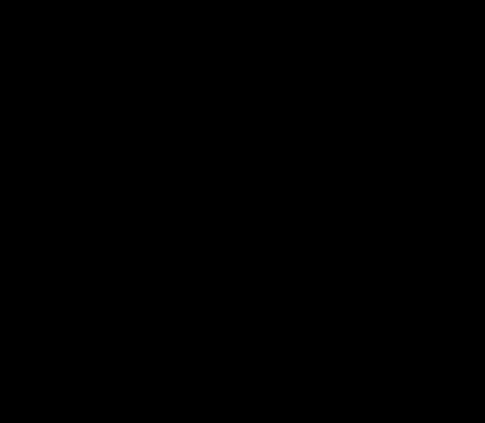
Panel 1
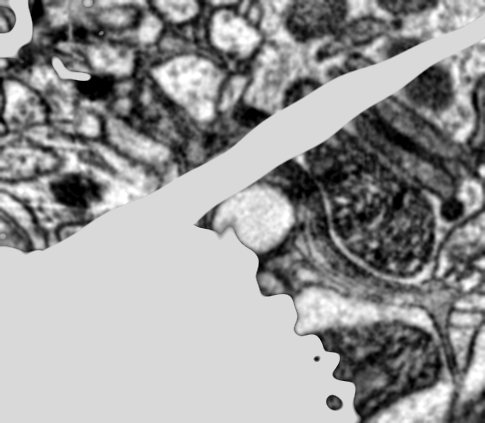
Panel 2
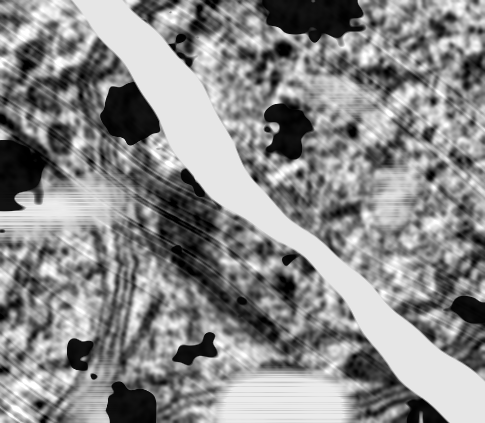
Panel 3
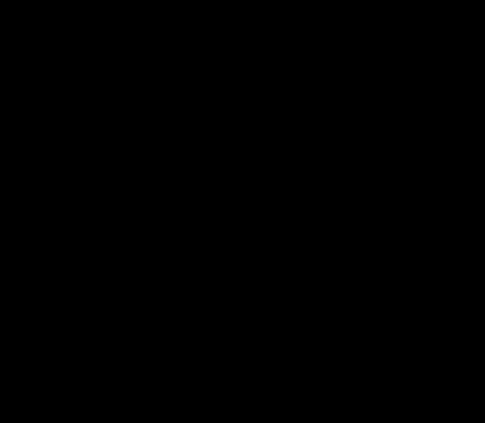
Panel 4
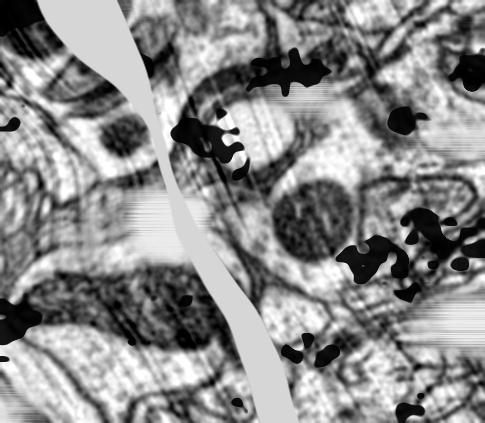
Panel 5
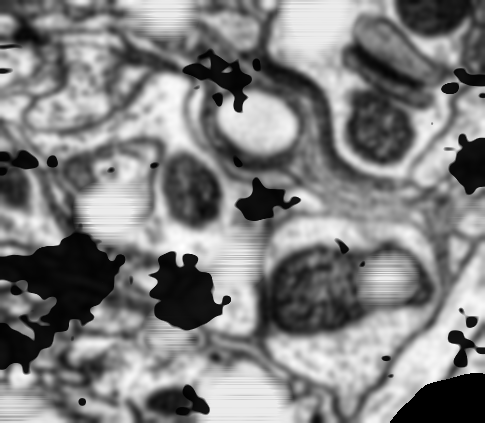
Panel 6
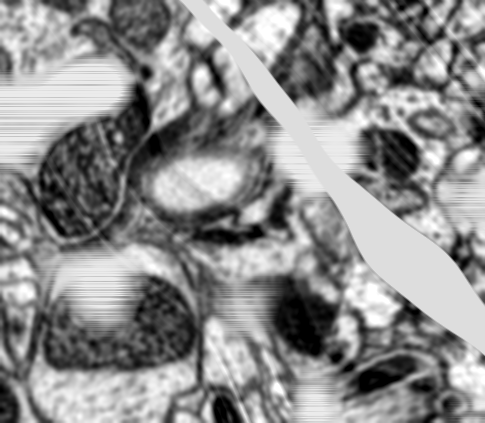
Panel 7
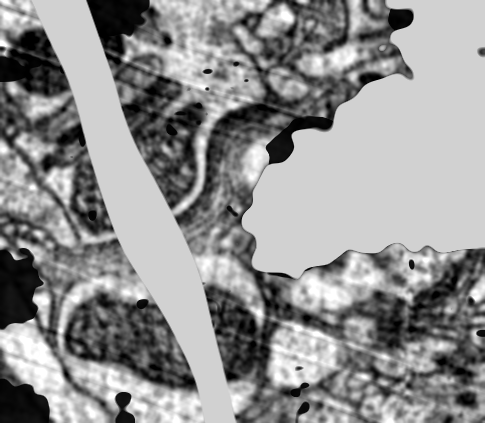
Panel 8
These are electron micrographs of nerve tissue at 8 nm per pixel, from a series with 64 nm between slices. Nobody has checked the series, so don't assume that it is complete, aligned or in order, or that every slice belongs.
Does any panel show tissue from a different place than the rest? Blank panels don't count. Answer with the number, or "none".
3

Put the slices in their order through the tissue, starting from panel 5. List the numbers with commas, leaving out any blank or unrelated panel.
5, 6, 8, 2, 7

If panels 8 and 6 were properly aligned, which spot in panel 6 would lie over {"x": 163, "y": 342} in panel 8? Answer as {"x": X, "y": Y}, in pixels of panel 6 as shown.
{"x": 332, "y": 286}

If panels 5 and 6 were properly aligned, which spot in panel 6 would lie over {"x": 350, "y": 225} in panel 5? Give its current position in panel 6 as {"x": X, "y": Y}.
{"x": 160, "y": 187}

